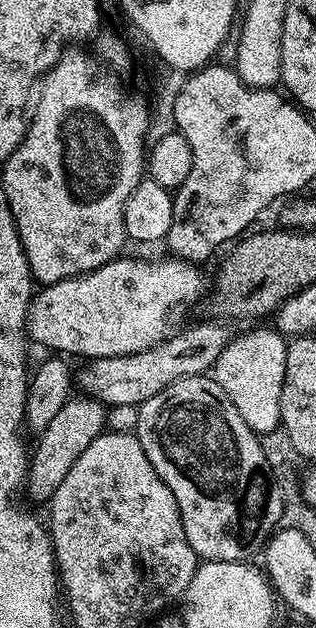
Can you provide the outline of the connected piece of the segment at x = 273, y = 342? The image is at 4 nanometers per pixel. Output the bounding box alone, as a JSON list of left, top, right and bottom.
[212,327,287,437]

